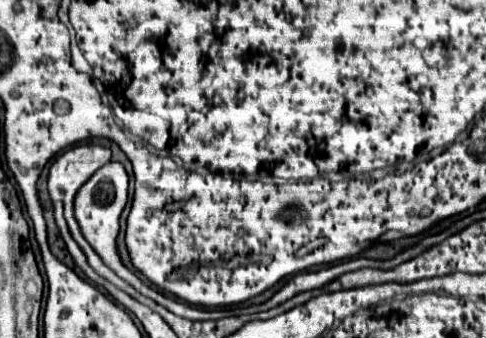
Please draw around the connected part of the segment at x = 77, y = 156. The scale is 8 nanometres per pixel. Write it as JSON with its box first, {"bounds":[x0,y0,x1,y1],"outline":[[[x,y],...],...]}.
{"bounds":[48,145,110,207],"outline":[[[78,145],[78,147],[64,151],[62,155],[56,157],[56,161],[52,163],[52,167],[48,171],[48,183],[52,183],[52,187],[48,187],[48,193],[64,195],[64,203],[70,201],[74,207],[74,198],[71,197],[76,193],[76,187],[80,187],[96,169],[100,169],[108,161],[110,161],[110,149],[106,149],[102,145]]]}

